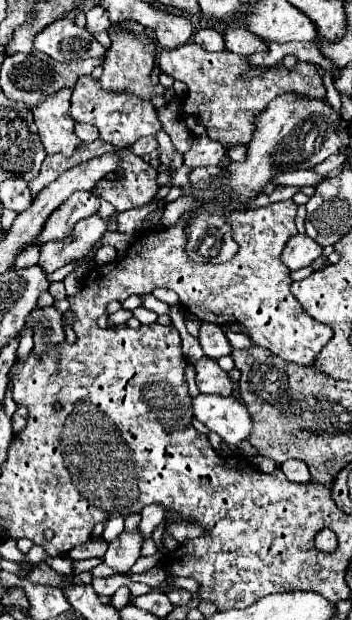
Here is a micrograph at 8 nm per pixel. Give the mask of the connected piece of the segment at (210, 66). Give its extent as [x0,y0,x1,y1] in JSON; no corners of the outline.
[159,41,325,149]

